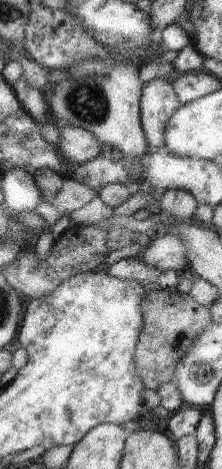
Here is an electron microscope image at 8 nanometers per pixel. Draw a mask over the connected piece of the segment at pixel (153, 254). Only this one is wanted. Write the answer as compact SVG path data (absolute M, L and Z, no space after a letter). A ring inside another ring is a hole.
M173 234L151 242L149 246L143 248L137 258L161 271L173 269L187 273L192 266L184 243Z

